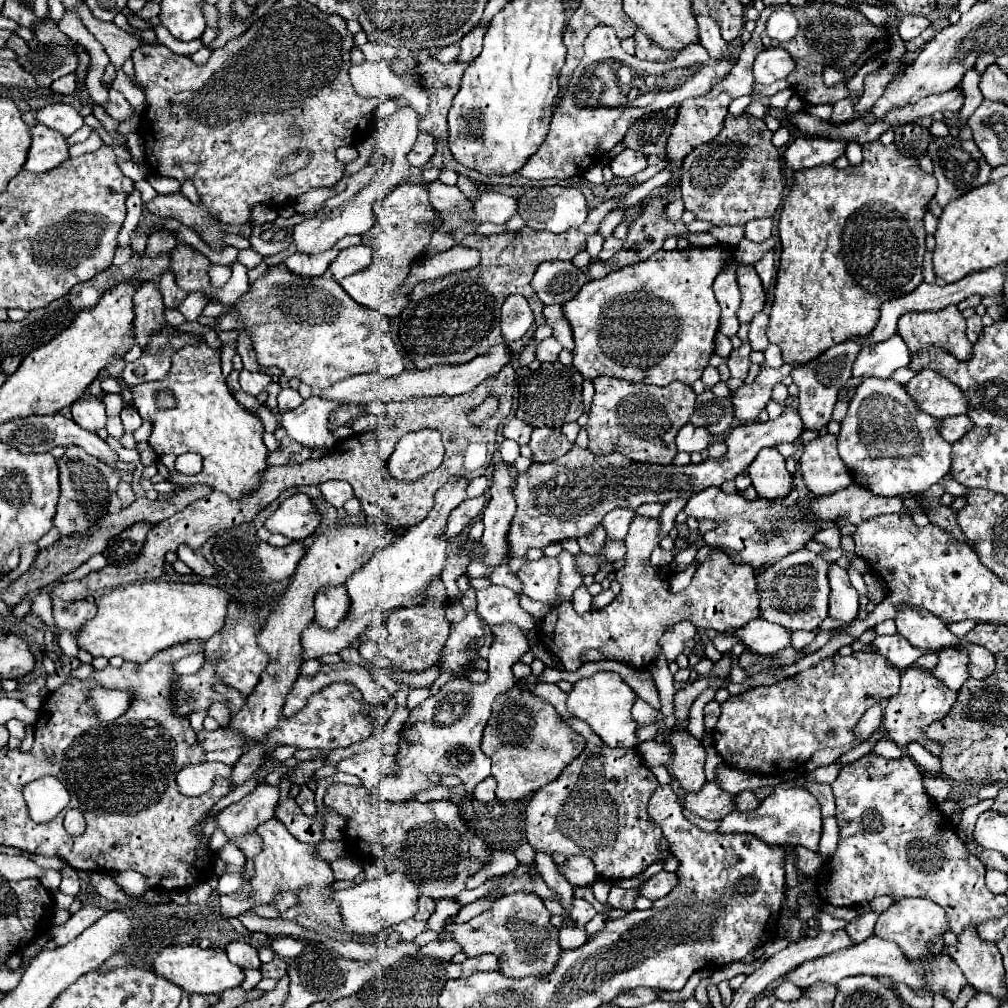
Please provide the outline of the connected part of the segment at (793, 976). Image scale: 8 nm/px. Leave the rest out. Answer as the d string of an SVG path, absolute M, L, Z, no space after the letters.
M869 937L863 943L857 943L849 949L839 949L835 953L829 953L825 957L807 961L803 965L799 965L797 969L787 973L787 979L791 983L795 983L797 987L809 987L817 981L825 981L825 983L833 983L837 985L843 977L851 977L851 975L877 975L877 977L891 977L897 983L903 983L911 989L927 989L933 995L941 995L947 1001L957 1001L959 993L969 987L965 975L961 975L961 969L953 963L953 959L949 959L949 955L933 955L927 959L907 959L903 955L903 951L899 949L897 943L893 941L883 941L879 937Z

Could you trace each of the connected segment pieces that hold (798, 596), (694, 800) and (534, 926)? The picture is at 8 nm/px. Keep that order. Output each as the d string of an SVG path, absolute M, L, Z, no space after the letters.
M799 549L773 561L771 565L757 569L759 585L759 611L769 623L779 623L791 631L815 631L827 617L829 583L827 583L827 561L817 553Z
M707 781L701 793L687 793L683 799L683 807L697 813L705 819L723 819L735 809L735 795L721 789L715 781Z
M519 891L493 901L491 909L463 925L447 925L445 929L451 935L443 935L441 939L457 941L465 955L497 955L501 959L499 971L503 975L537 975L537 971L549 971L549 967L557 963L557 955L561 951L557 929L549 923L549 917L551 913L535 893Z

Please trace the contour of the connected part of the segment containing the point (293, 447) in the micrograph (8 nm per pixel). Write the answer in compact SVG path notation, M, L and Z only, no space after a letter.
M283 427L275 429L275 437L281 443L281 451L269 453L267 465L287 465L287 463L303 463L311 457L311 449L293 441Z

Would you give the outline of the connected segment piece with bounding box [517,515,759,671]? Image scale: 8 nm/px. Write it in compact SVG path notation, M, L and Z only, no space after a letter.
M637 515L633 519L629 533L625 537L627 557L625 567L617 571L617 581L621 583L621 593L601 611L589 611L577 615L569 601L555 603L559 585L559 563L557 559L543 556L539 561L525 561L517 577L523 583L523 593L529 599L539 599L549 603L549 613L539 623L539 637L543 645L565 665L567 671L581 667L581 653L587 649L605 651L617 661L627 661L635 667L649 665L659 653L659 639L667 625L690 620L704 623L704 628L718 632L745 627L751 619L757 619L757 587L755 571L747 563L733 563L729 555L715 549L699 565L689 587L681 593L669 591L669 581L659 577L659 569L651 565L649 555L659 545L657 537L659 519L645 519Z

